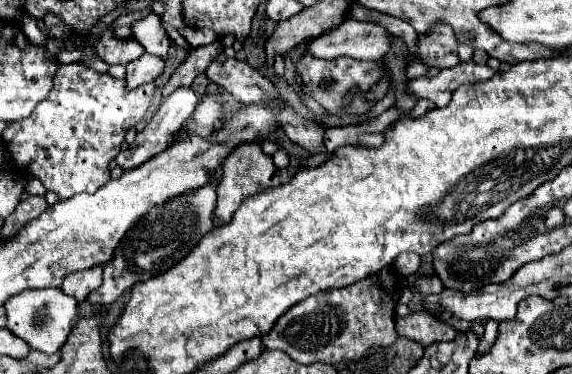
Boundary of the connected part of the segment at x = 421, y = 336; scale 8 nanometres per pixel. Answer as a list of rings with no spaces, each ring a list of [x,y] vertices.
[[[425,310],[411,312],[409,316],[399,318],[397,332],[401,336],[421,342],[423,346],[429,346],[429,344],[441,342],[441,340],[453,340],[453,336],[457,334],[453,326],[441,322],[435,314],[425,312]]]

